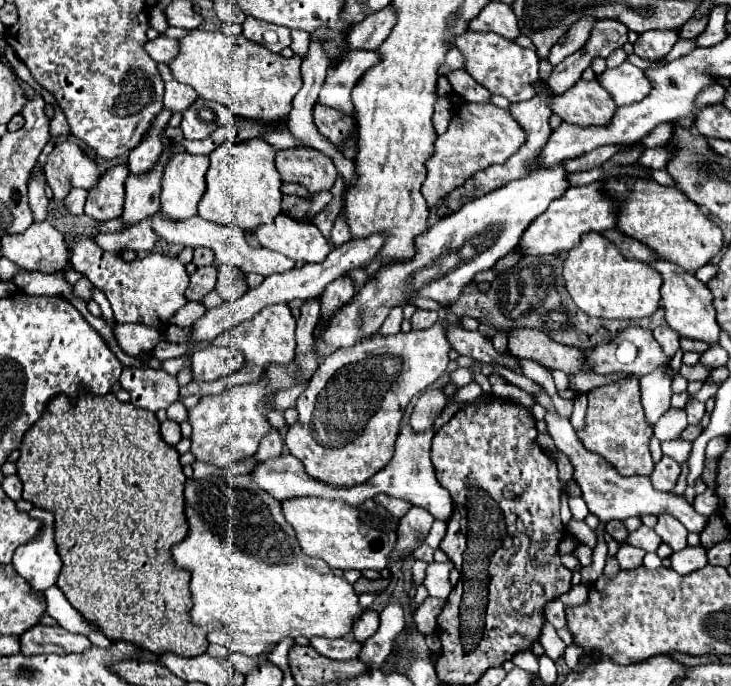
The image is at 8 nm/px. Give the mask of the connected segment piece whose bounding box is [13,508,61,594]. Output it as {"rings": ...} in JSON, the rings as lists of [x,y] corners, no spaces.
{"rings":[[[33,508],[31,518],[41,520],[43,530],[33,542],[15,550],[13,568],[35,592],[43,594],[55,584],[61,570],[61,558],[53,540],[53,514],[43,508]]]}

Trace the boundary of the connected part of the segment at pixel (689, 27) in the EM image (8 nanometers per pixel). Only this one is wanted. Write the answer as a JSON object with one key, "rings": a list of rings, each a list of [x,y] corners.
{"rings":[[[709,15],[703,16],[698,21],[687,21],[679,32],[679,37],[684,39],[693,39],[699,36],[706,28]]]}

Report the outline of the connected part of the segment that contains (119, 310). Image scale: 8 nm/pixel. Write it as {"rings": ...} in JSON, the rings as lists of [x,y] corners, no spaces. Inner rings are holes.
{"rings":[[[73,238],[71,266],[79,274],[87,276],[93,282],[93,286],[107,296],[115,312],[117,324],[133,322],[133,324],[145,324],[163,330],[167,326],[167,320],[183,304],[187,304],[185,290],[189,286],[189,276],[185,264],[179,258],[151,252],[143,260],[125,262],[117,254],[103,254],[103,250],[95,246],[93,238]]]}

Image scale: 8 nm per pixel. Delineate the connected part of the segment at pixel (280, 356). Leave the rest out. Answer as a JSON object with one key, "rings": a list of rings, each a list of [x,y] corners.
{"rings":[[[287,304],[265,306],[251,320],[245,320],[239,326],[231,328],[231,332],[233,332],[233,348],[237,348],[243,354],[245,362],[267,368],[271,364],[289,364],[293,360],[293,354],[295,354],[295,318],[293,318]]]}

